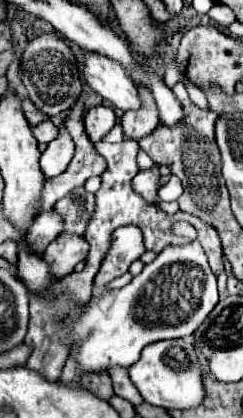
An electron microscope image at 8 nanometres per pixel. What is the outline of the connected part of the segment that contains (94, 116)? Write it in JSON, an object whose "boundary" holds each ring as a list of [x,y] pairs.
{"boundary":[[[97,105],[97,107],[91,107],[85,115],[85,131],[89,135],[89,139],[93,143],[101,141],[115,125],[115,113],[111,107],[105,107],[105,105]]]}

